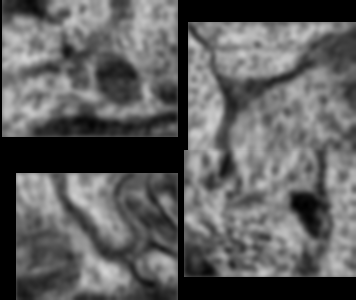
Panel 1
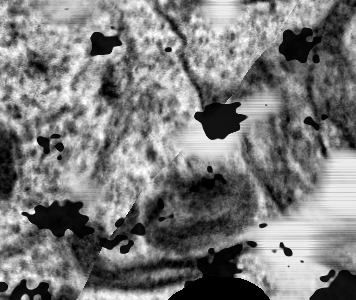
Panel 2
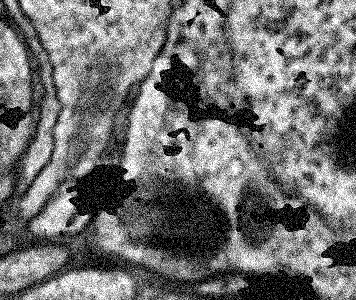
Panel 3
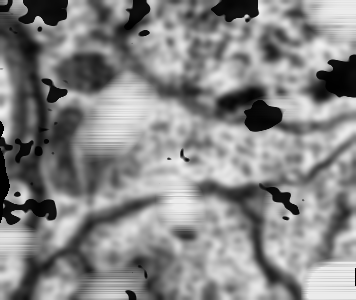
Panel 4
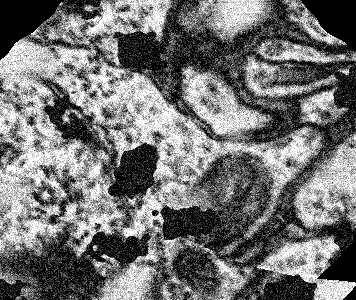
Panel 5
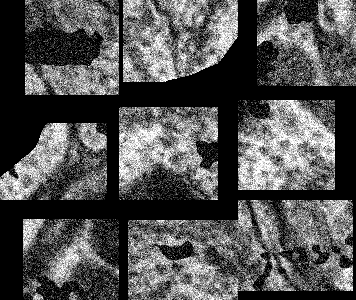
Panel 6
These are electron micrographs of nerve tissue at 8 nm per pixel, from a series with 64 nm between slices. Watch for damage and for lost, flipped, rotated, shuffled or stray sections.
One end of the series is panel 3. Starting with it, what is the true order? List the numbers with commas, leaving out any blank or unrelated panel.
3, 6, 2, 5, 1, 4

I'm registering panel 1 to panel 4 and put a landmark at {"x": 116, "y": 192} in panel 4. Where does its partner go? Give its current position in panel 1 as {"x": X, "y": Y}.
{"x": 61, "y": 231}

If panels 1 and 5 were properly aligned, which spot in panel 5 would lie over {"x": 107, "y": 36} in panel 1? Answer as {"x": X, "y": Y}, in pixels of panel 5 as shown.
{"x": 169, "y": 244}

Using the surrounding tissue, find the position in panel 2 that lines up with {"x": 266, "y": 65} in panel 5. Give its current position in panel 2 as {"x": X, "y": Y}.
{"x": 319, "y": 149}

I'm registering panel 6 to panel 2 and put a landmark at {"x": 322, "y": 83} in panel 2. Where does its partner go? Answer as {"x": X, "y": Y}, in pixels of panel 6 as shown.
{"x": 298, "y": 273}

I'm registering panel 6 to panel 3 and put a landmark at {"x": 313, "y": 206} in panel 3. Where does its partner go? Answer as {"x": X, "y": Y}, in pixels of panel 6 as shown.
{"x": 143, "y": 122}

